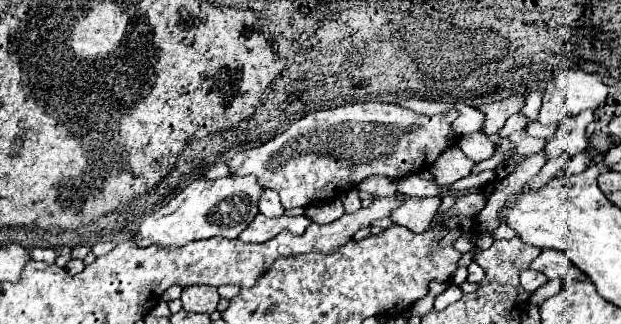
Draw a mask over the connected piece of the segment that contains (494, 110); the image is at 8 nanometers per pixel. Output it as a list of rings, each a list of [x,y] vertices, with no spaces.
[[[512,95],[504,101],[496,101],[496,103],[486,103],[486,105],[480,105],[478,109],[486,113],[486,123],[484,123],[484,133],[486,135],[496,135],[498,129],[502,129],[504,121],[518,113],[524,105],[524,95]]]

